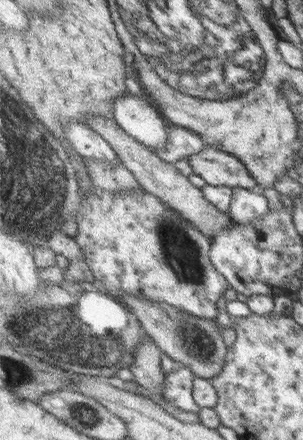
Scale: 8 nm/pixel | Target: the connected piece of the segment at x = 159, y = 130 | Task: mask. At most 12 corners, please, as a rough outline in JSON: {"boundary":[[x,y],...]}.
{"boundary":[[146,95],[116,97],[112,118],[156,152],[169,122]]}

